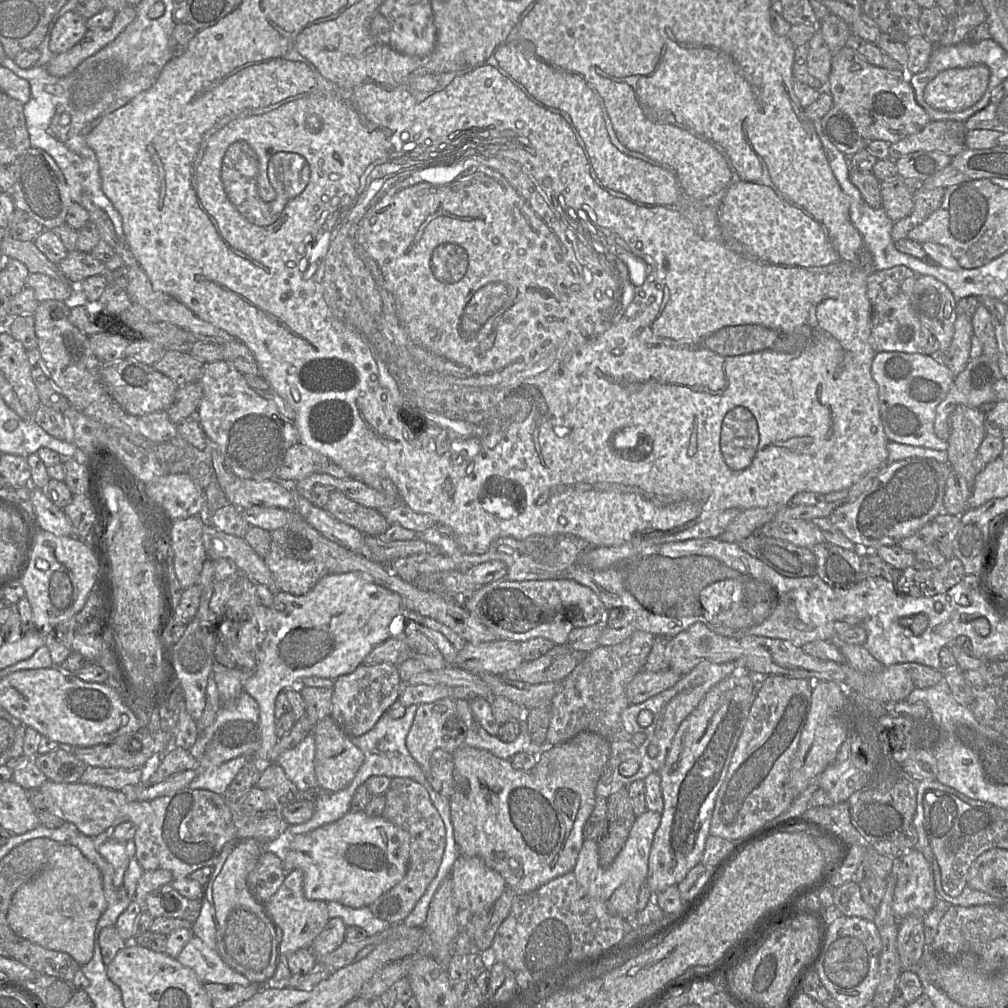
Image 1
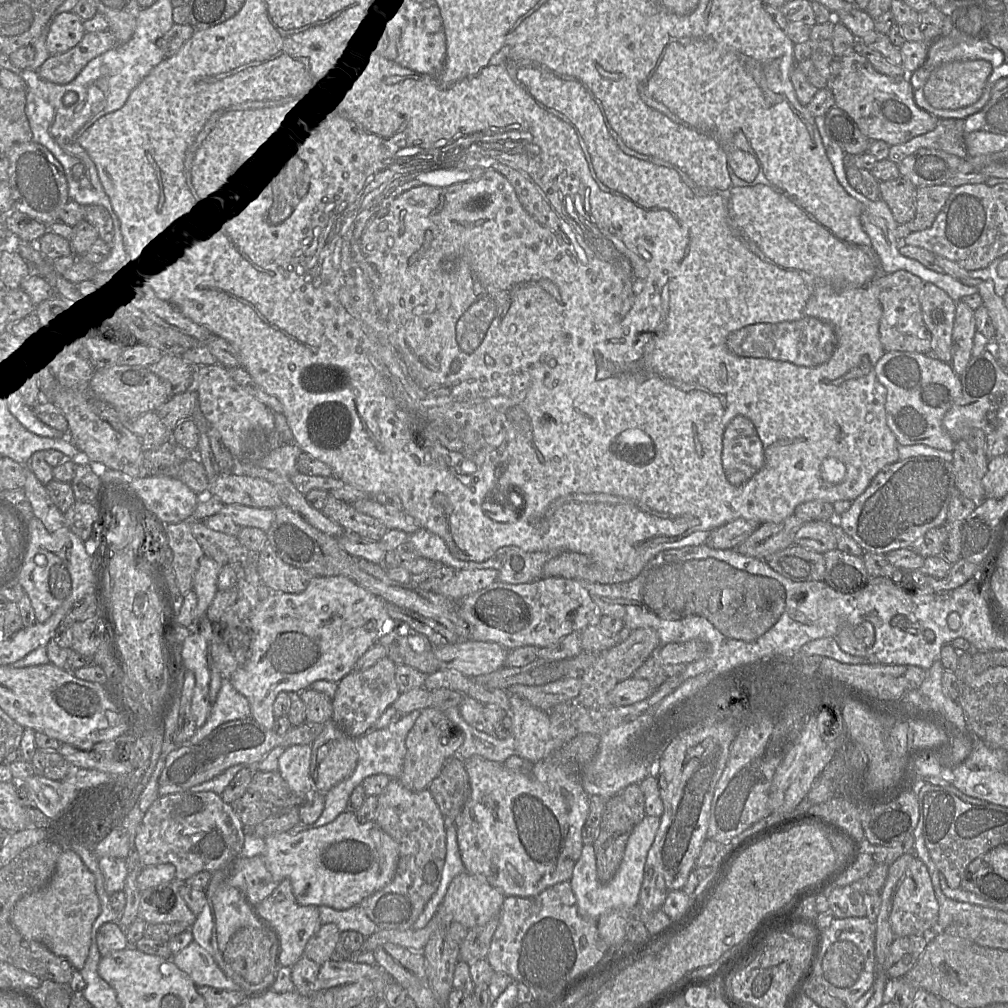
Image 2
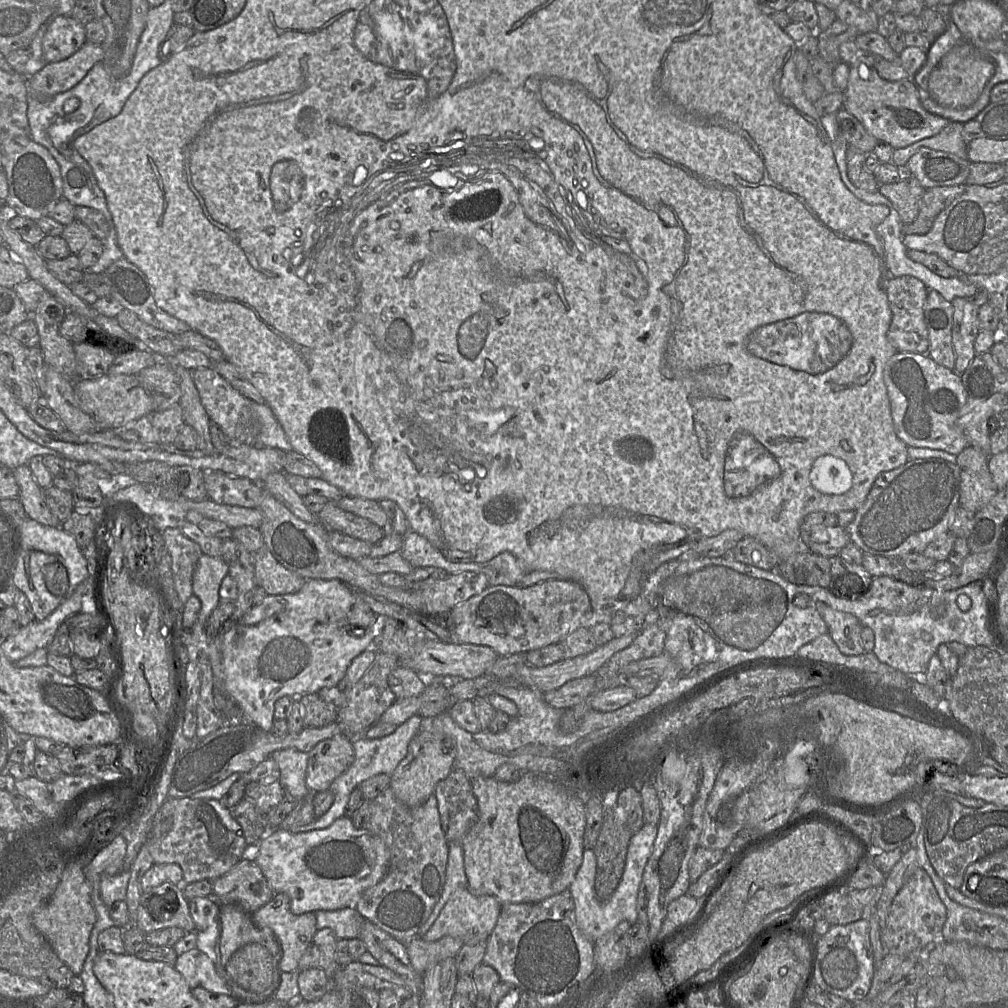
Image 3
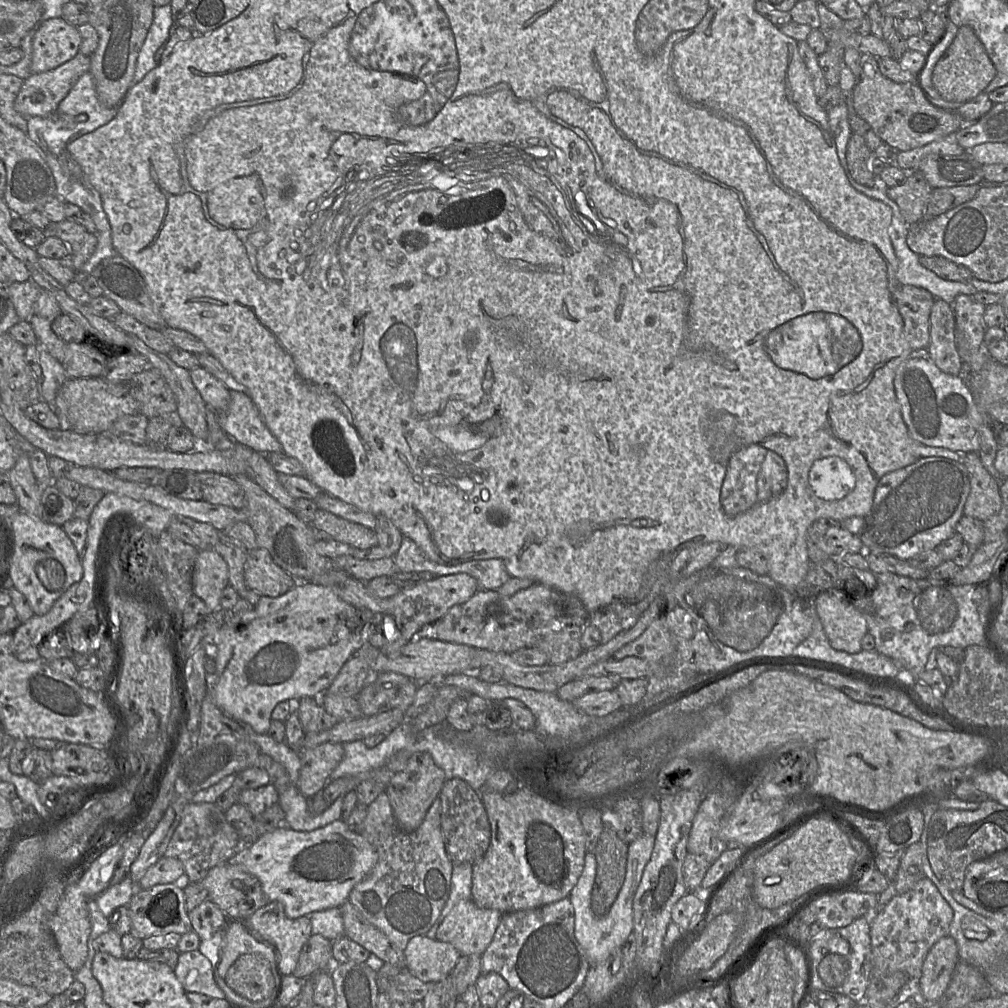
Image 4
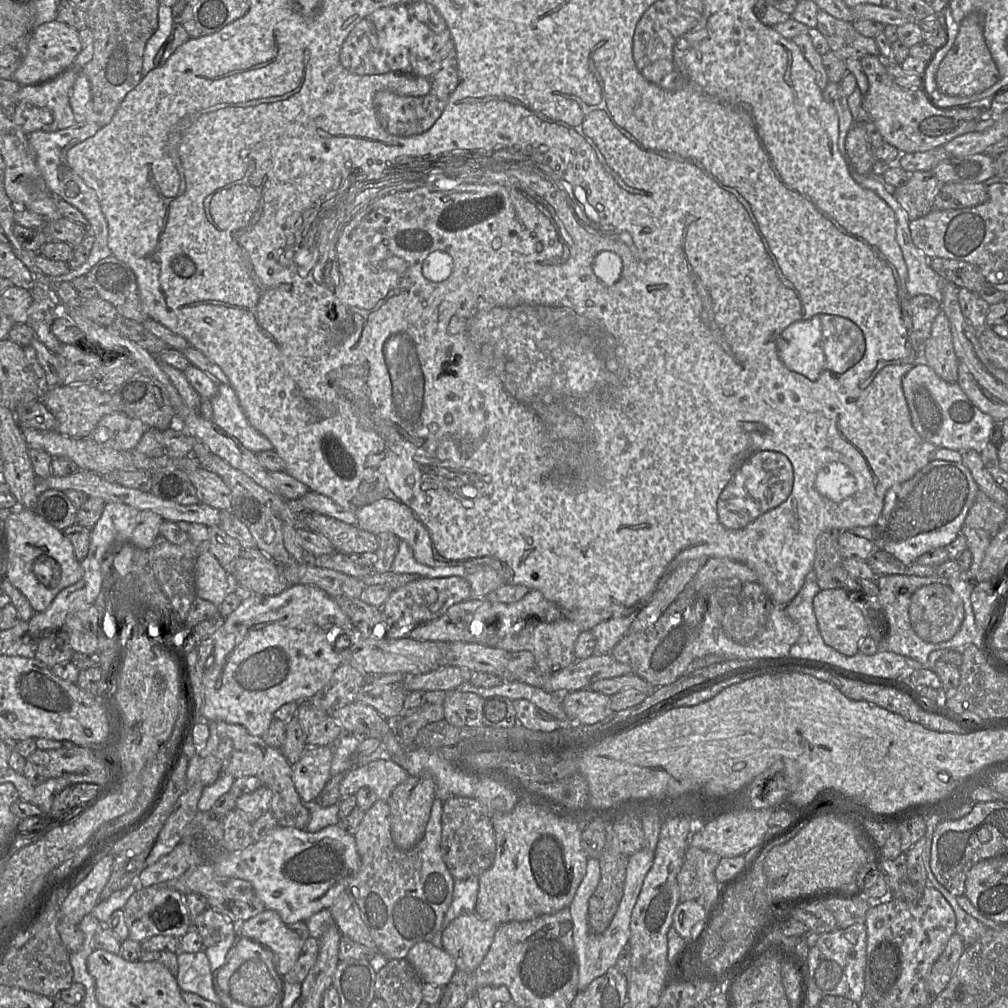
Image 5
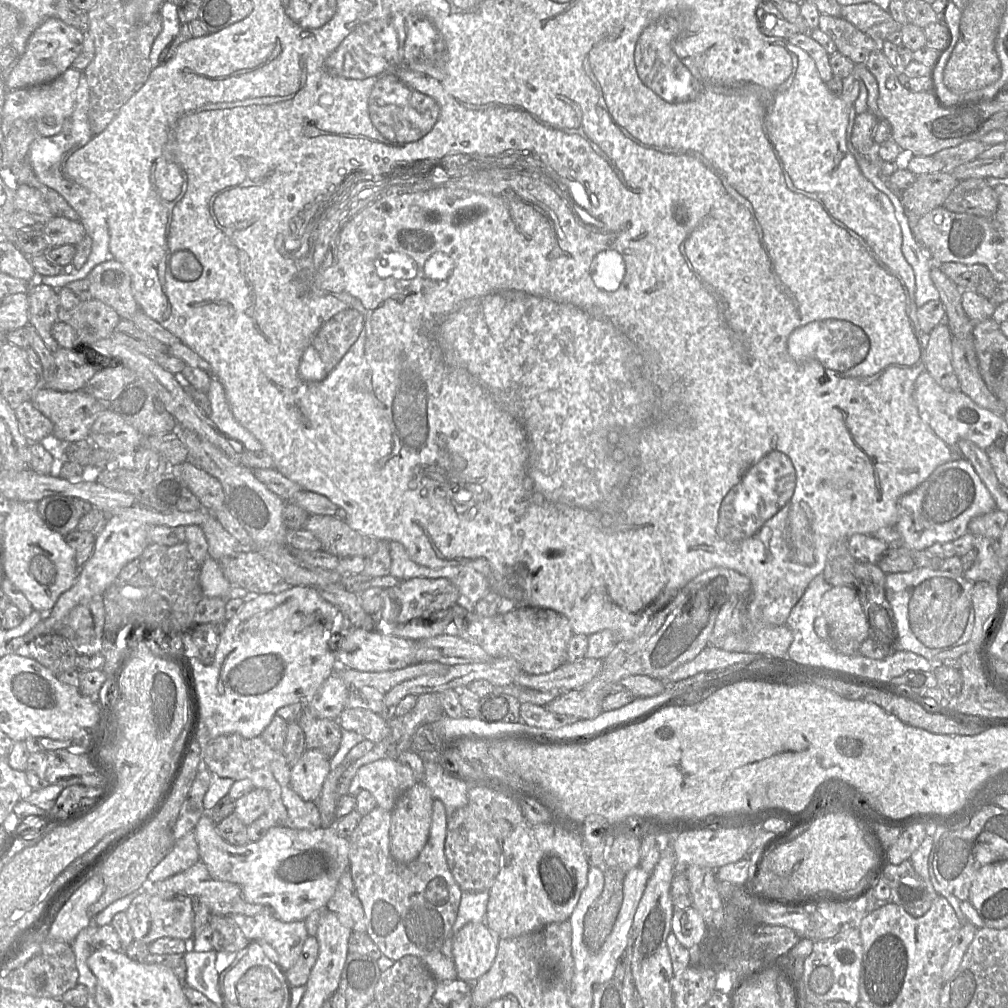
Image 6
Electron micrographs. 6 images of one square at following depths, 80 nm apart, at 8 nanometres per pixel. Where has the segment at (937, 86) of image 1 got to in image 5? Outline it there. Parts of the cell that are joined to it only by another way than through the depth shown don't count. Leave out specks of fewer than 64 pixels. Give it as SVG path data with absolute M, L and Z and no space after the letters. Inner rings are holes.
M983 9L973 10L960 22L955 42L936 73L937 84L946 97L982 95L999 80L998 68L984 38L984 25Z

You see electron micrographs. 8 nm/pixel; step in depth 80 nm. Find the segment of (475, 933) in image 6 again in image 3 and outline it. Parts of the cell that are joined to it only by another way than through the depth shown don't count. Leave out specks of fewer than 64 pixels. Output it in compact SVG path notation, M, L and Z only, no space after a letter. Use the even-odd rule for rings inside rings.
M467 887L458 889L450 896L439 916L422 939L426 942L435 942L445 936L450 936L467 945L487 942L496 925L501 908L502 904L493 896L474 895Z

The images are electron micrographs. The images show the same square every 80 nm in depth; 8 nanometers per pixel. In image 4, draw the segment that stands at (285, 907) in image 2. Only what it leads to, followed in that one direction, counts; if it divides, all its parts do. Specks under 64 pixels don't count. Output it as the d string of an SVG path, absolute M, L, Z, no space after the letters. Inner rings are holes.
M268 902L244 922L254 937L271 945L275 949L277 953L277 970L283 976L291 975L297 966L302 947L312 935L310 918L308 916L302 916L296 919L290 919L285 915L282 904Z

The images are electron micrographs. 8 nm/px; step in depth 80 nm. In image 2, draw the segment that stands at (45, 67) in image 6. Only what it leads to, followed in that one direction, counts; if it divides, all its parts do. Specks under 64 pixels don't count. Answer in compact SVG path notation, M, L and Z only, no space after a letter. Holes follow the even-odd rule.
M73 11L56 17L46 41L46 48L51 56L70 50L82 40L86 33L83 22Z

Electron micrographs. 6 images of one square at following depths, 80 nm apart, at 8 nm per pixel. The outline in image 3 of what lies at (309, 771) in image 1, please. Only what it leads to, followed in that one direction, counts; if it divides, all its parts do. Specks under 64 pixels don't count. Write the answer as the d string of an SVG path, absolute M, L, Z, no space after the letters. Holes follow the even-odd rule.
M288 748L276 750L270 757L279 767L279 781L285 791L285 800L300 800L310 793L306 785L308 753Z

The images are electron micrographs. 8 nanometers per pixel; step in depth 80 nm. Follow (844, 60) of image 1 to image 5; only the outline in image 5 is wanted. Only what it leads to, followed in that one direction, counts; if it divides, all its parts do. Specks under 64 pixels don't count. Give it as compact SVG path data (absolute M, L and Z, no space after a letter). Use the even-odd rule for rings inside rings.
M867 55L861 59L861 64L869 83L868 91L862 97L863 114L874 123L884 142L903 153L924 152L943 146L957 136L976 131L975 128L982 119L1005 109L941 109L934 106L923 90L904 89L896 84L888 74L886 61L881 56Z

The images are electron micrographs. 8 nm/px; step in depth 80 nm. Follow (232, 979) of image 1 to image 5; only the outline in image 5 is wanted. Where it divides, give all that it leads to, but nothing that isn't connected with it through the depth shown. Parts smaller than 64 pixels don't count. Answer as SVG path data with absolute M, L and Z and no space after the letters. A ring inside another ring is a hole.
M203 950L196 953L177 954L177 984L182 992L198 994L202 998L221 1005L213 988L210 962Z

